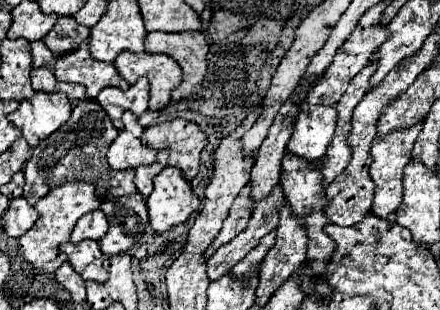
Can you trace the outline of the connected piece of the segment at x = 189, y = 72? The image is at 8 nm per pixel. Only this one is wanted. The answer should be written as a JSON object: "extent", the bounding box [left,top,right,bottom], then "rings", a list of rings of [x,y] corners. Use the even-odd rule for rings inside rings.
{"extent":[144,32,208,100],"rings":[[[148,32],[144,50],[170,54],[182,68],[182,82],[172,90],[172,100],[182,100],[202,88],[208,68],[208,40],[202,32]]]}

